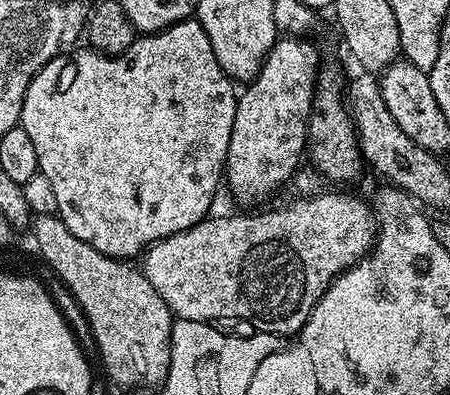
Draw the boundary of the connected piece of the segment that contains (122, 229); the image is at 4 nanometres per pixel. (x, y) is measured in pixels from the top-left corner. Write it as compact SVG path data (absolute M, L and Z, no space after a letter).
M185 18L164 30L154 34L137 37L130 48L121 54L100 54L94 49L72 48L45 64L38 76L30 80L30 88L26 88L26 96L22 100L22 116L19 126L30 136L34 144L34 153L38 155L40 173L50 180L54 188L54 197L58 200L56 214L78 236L78 240L86 240L90 248L98 248L111 258L132 260L141 255L152 243L162 240L171 234L188 230L204 218L209 217L212 201L216 198L216 189L222 186L228 164L230 148L230 132L234 128L234 112L236 111L237 87L226 72L222 72L222 64L218 64L218 56L214 56L214 48L210 45L210 36L195 18Z

